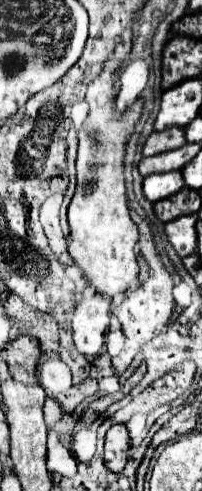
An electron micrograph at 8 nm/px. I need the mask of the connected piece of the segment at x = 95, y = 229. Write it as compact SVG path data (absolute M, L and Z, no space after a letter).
M131 31L121 35L121 43L109 57L103 73L89 85L89 117L79 129L79 155L77 155L77 189L69 205L69 255L83 271L85 281L99 295L115 297L125 293L129 285L139 277L139 265L135 255L135 243L139 239L137 227L129 217L125 179L123 179L123 155L127 137L133 133L139 121L143 101L137 99L123 117L115 115L113 87L117 83L115 71L131 51Z

